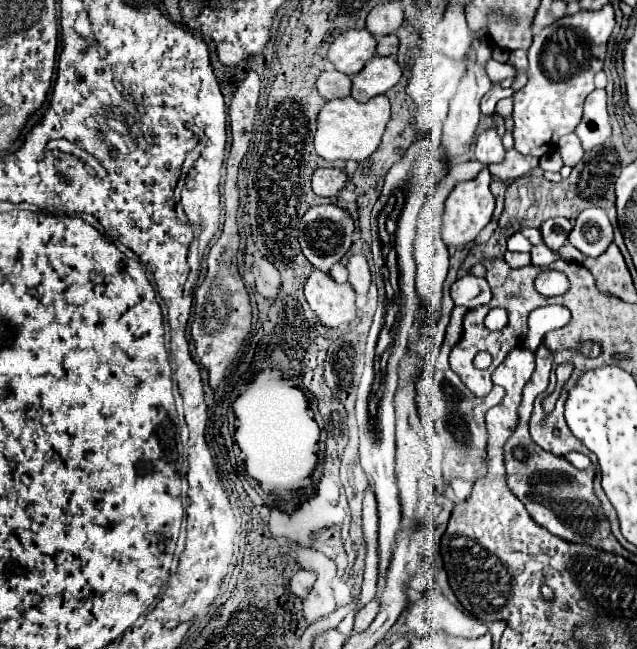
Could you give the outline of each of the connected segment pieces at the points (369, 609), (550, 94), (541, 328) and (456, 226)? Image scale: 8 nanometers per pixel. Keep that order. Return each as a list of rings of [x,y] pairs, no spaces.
[[[372,600],[364,608],[360,608],[354,618],[354,632],[364,632],[372,624],[376,614],[378,614],[378,600]]]
[[[606,4],[600,12],[576,12],[568,20],[558,20],[534,36],[532,46],[528,48],[528,84],[514,94],[514,148],[524,156],[540,158],[550,150],[556,150],[560,136],[574,132],[582,120],[582,108],[586,96],[594,90],[594,74],[604,66],[604,54],[608,38],[614,30],[614,10],[612,4]]]
[[[544,306],[534,310],[528,318],[530,332],[524,340],[524,348],[528,348],[530,352],[536,352],[538,346],[542,344],[544,332],[562,328],[564,324],[568,324],[568,320],[570,320],[570,310],[564,306]]]
[[[484,168],[476,178],[458,182],[454,186],[454,190],[450,192],[450,196],[446,198],[446,208],[444,208],[444,216],[442,216],[442,222],[444,222],[442,224],[442,240],[448,246],[462,246],[462,244],[472,242],[480,234],[480,230],[492,220],[490,216],[496,208],[496,200],[490,192],[490,182],[492,182],[492,176]]]

